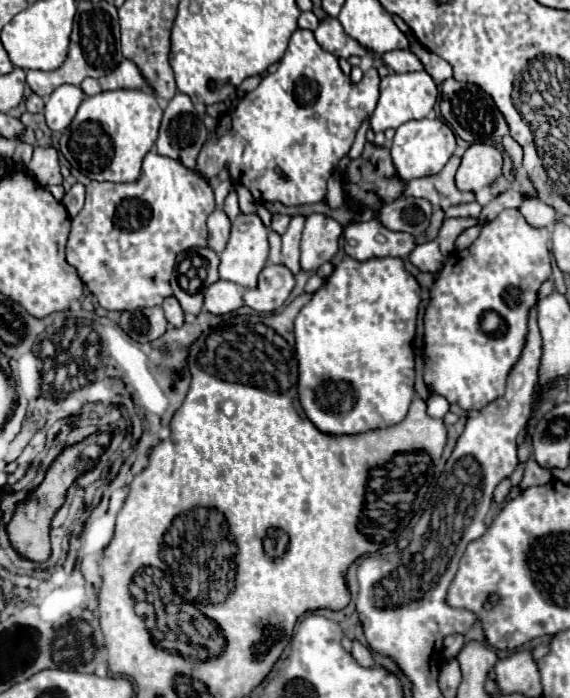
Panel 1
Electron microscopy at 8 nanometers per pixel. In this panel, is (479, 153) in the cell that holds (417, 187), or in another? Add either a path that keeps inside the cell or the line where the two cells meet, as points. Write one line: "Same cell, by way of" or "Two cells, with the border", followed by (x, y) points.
Two cells, with the border (462, 157), (461, 165), (459, 165), (459, 168), (457, 169), (457, 174), (456, 176), (454, 176), (455, 183), (461, 191), (471, 192), (474, 194)

